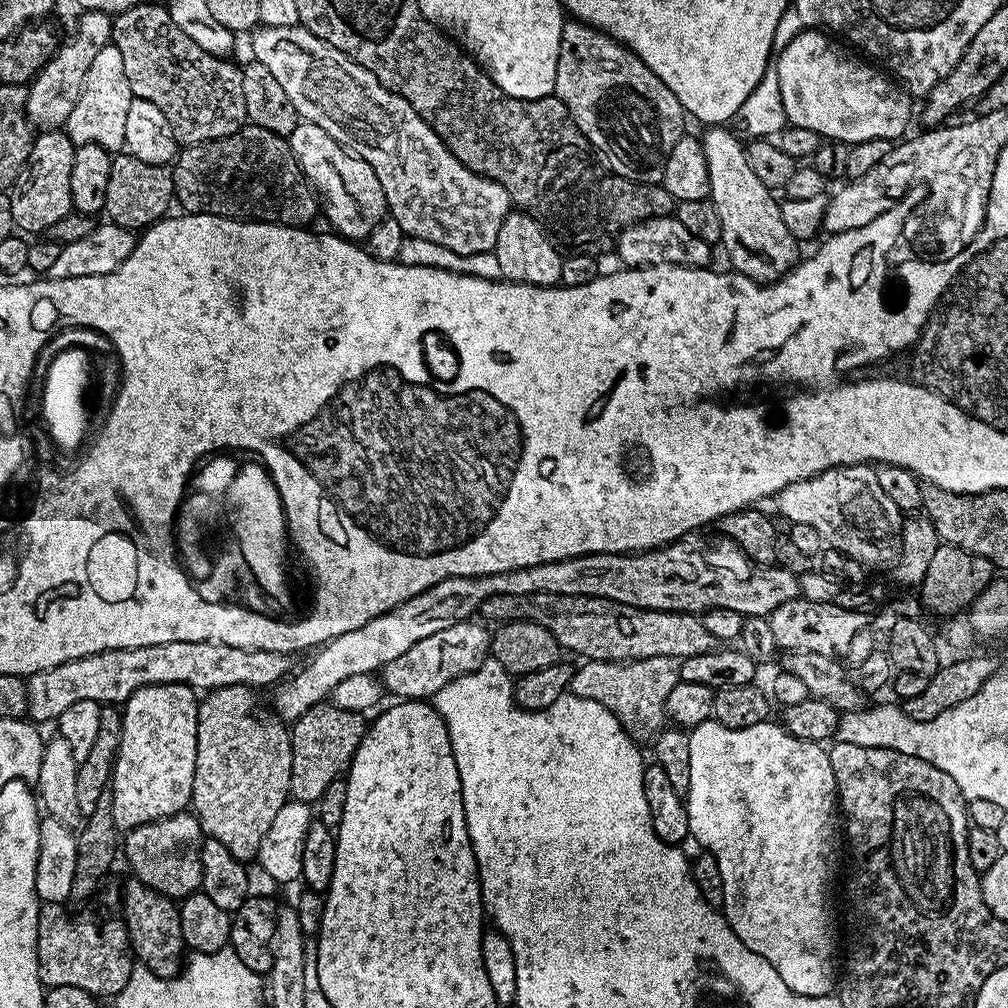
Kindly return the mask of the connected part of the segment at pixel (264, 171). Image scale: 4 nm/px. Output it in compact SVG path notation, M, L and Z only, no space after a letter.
M251 122L245 123L243 128L239 128L234 134L230 134L226 138L218 138L217 140L207 140L206 142L198 142L190 144L179 149L178 155L171 165L172 181L174 182L174 197L177 205L181 204L183 211L188 214L205 212L211 216L230 216L234 220L258 220L261 222L275 222L277 224L286 224L289 228L303 228L311 225L311 220L315 218L316 212L318 216L318 193L308 179L304 176L304 171L300 168L300 163L294 158L292 148L288 144L285 137L274 134L270 130L262 130L262 126Z

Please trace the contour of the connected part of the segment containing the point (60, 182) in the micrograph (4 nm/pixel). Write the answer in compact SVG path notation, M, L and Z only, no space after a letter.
M67 131L40 132L32 141L30 158L18 174L10 189L14 222L21 233L43 234L48 226L73 211L70 198L70 170L74 167L77 145L68 137Z

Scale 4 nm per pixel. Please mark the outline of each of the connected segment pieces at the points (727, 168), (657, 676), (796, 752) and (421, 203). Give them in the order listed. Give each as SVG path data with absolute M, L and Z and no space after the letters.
M712 126L705 132L708 133L702 136L702 143L706 154L706 170L710 170L710 199L721 222L722 249L724 248L729 262L732 263L729 265L735 271L741 272L746 278L757 280L759 284L770 284L791 272L800 263L801 241L796 240L790 230L786 230L786 222L782 222L780 213L780 200L772 197L775 196L773 189L762 186L762 181L754 174L741 137L724 126Z
M659 656L658 658L642 658L641 660L584 660L581 668L573 671L567 691L574 696L590 698L594 702L602 702L614 718L618 718L620 725L628 732L629 736L637 742L651 741L665 727L666 702L670 690L681 683L680 660L675 656Z
M710 719L691 729L688 741L688 831L703 851L714 854L718 870L722 870L722 911L728 925L754 954L766 958L782 974L782 982L790 990L803 996L829 995L838 984L836 932L828 909L828 883L836 864L838 797L827 751L814 742L794 738L779 722L734 730Z
M300 24L294 26L278 26L277 28L257 27L251 33L251 55L286 90L290 102L294 102L294 110L301 121L322 126L330 138L334 138L343 148L362 158L378 174L378 182L382 182L384 197L388 203L390 216L397 220L405 237L426 238L426 242L438 242L454 254L482 254L493 251L498 242L498 230L502 230L502 222L513 211L514 205L510 194L498 182L471 172L434 134L434 130L422 117L398 94L386 90L370 70L358 66L344 52L334 46L322 42L310 30Z

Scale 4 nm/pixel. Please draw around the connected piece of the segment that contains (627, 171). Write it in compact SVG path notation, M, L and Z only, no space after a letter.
M575 18L565 19L554 86L554 95L563 102L578 130L582 130L584 137L603 157L611 171L627 180L637 180L639 184L658 184L663 181L666 158L670 158L670 150L674 150L681 136L685 135L686 113L670 86L666 86L666 82L662 82L662 78L658 78L658 74L654 74L654 70L650 70L650 66L646 66L638 54L599 28L591 28Z

